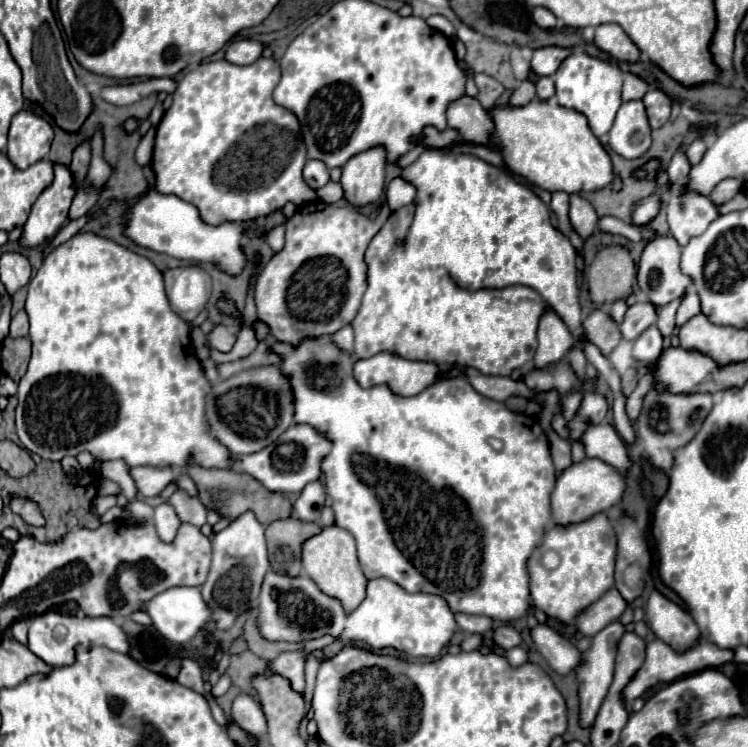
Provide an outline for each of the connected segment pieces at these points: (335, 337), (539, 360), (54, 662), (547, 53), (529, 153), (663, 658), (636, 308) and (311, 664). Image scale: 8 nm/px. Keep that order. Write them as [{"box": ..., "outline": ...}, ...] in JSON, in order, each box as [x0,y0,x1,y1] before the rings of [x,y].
[{"box":[332,326,352,354],"outline":[[[344,326],[340,332],[332,334],[332,342],[352,354],[352,326]]]},{"box":[534,310,574,368],"outline":[[[548,310],[538,324],[538,350],[534,356],[534,366],[546,368],[560,362],[574,344],[574,336],[568,326],[560,320],[560,316],[556,316],[556,312]]]},{"box":[28,612,130,666],"outline":[[[44,612],[40,616],[34,616],[30,622],[28,632],[28,648],[40,656],[50,666],[70,666],[76,662],[76,646],[80,644],[100,644],[108,650],[128,654],[130,642],[126,632],[116,624],[112,618],[74,618],[74,616],[62,616],[58,612]]]},{"box":[532,46,572,76],"outline":[[[548,46],[548,48],[538,48],[534,50],[532,56],[532,70],[538,76],[552,76],[560,62],[570,54],[572,50],[568,48],[558,48],[558,46]]]},{"box":[490,100,612,192],"outline":[[[532,100],[520,108],[494,108],[492,112],[496,132],[490,144],[498,144],[500,152],[516,174],[522,174],[532,184],[544,190],[562,192],[592,192],[606,188],[612,178],[612,160],[602,142],[592,134],[584,114],[558,106],[554,100]]]},{"box":[620,640,732,702],"outline":[[[652,640],[648,646],[646,646],[646,660],[642,664],[642,668],[632,676],[632,680],[624,686],[620,698],[624,702],[630,702],[630,700],[636,700],[640,698],[648,688],[656,686],[658,682],[674,682],[682,676],[688,676],[688,674],[694,674],[694,672],[702,672],[706,668],[714,668],[714,666],[720,666],[720,664],[726,664],[732,660],[732,650],[722,650],[722,648],[714,648],[712,644],[708,644],[706,640],[700,640],[700,644],[692,646],[690,650],[678,654],[674,652],[668,644],[664,644],[662,640]]]},{"box":[620,302,656,340],"outline":[[[636,302],[630,306],[624,314],[624,320],[620,324],[620,332],[624,340],[638,338],[648,326],[656,322],[656,310],[652,302]]]},{"box":[306,656,320,708],"outline":[[[308,656],[308,660],[306,660],[306,702],[308,702],[308,708],[310,708],[310,698],[312,698],[312,684],[314,684],[314,680],[316,680],[316,668],[320,666],[320,658],[316,658],[316,656]]]}]

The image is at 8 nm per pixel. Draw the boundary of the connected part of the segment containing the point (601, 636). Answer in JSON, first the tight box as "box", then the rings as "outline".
{"box":[576,620,624,726],"outline":[[[620,620],[610,622],[592,638],[590,650],[582,654],[584,664],[580,664],[580,668],[576,668],[576,674],[580,680],[580,722],[582,722],[582,726],[592,726],[592,722],[594,722],[594,718],[596,718],[596,714],[608,694],[608,688],[612,684],[612,676],[614,676],[616,648],[618,648],[622,634],[624,634],[624,626],[620,624]]]}

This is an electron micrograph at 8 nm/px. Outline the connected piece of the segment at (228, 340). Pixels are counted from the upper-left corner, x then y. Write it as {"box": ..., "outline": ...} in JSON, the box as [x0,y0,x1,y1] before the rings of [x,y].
{"box":[208,324,236,352],"outline":[[[216,324],[212,332],[208,334],[208,344],[210,348],[216,348],[220,352],[228,352],[236,342],[236,332],[226,328],[224,324]]]}

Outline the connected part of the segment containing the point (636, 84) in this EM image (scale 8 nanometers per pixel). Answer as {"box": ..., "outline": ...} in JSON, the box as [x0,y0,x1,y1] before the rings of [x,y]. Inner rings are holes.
{"box":[622,74,648,102],"outline":[[[626,74],[624,76],[624,86],[622,86],[622,100],[628,102],[628,100],[640,100],[644,96],[644,92],[648,92],[648,84],[634,76],[634,74]]]}

